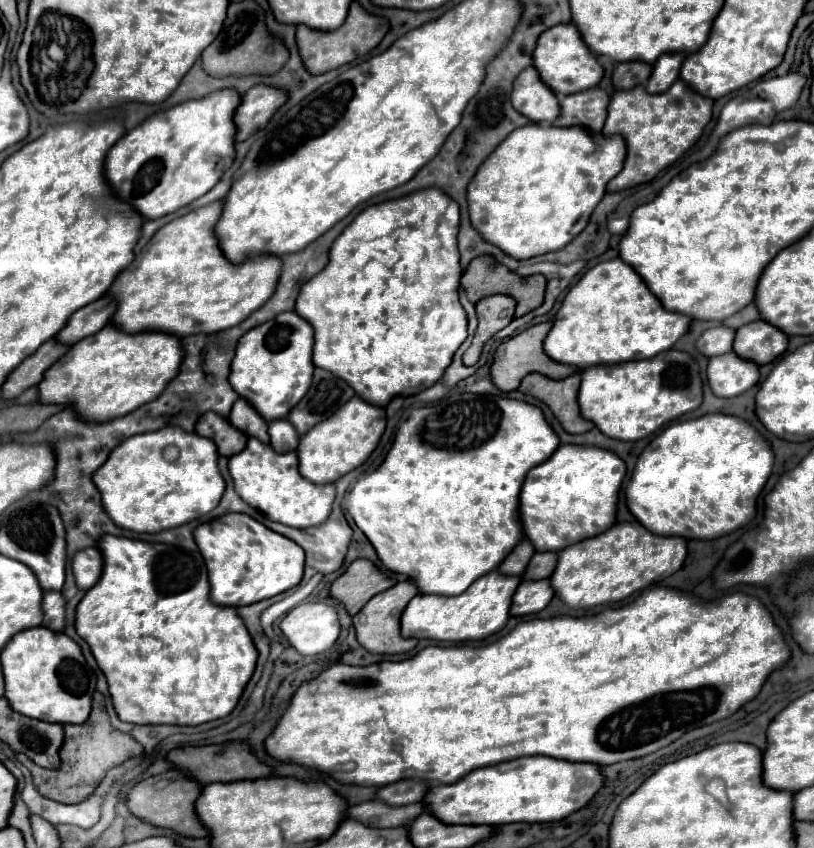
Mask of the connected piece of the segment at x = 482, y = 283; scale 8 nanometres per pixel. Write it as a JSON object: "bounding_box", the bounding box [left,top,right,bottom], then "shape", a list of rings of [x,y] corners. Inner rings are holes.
{"bounding_box":[460,257,546,317],"shape":[[[476,257],[468,263],[468,267],[466,267],[466,271],[460,279],[460,287],[466,291],[466,297],[468,297],[470,303],[476,303],[482,297],[498,295],[498,293],[514,297],[516,299],[516,315],[514,317],[522,317],[522,315],[526,315],[526,313],[530,313],[530,311],[534,311],[536,307],[542,305],[544,291],[546,291],[546,279],[542,275],[532,275],[532,277],[524,279],[518,273],[508,271],[504,265],[498,265],[488,257],[486,257],[486,265],[484,265],[484,257]]]}

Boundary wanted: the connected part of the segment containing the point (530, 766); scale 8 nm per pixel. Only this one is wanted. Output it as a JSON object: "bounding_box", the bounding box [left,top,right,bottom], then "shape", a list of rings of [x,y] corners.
{"bounding_box":[424,755,604,825],"shape":[[[544,755],[520,757],[492,767],[476,769],[452,785],[434,785],[424,797],[430,813],[450,825],[506,825],[516,821],[560,821],[582,809],[604,785],[600,765],[568,763]]]}

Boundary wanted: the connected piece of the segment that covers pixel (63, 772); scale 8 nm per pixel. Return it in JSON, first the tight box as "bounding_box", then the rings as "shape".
{"bounding_box":[32,691,144,803],"shape":[[[96,691],[88,721],[84,725],[64,725],[64,745],[60,753],[60,767],[50,771],[34,765],[32,767],[34,783],[38,791],[48,799],[54,799],[58,803],[78,803],[88,799],[96,791],[100,781],[106,777],[108,769],[124,763],[130,757],[130,753],[142,753],[142,751],[144,747],[138,741],[134,741],[126,733],[116,731],[110,725],[104,695]]]}

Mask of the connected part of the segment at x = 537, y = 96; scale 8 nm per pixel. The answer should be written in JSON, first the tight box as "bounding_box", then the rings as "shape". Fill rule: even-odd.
{"bounding_box":[512,67,560,123],"shape":[[[534,67],[524,69],[524,73],[516,77],[512,89],[512,107],[534,123],[552,123],[560,113],[556,95],[540,81]]]}

